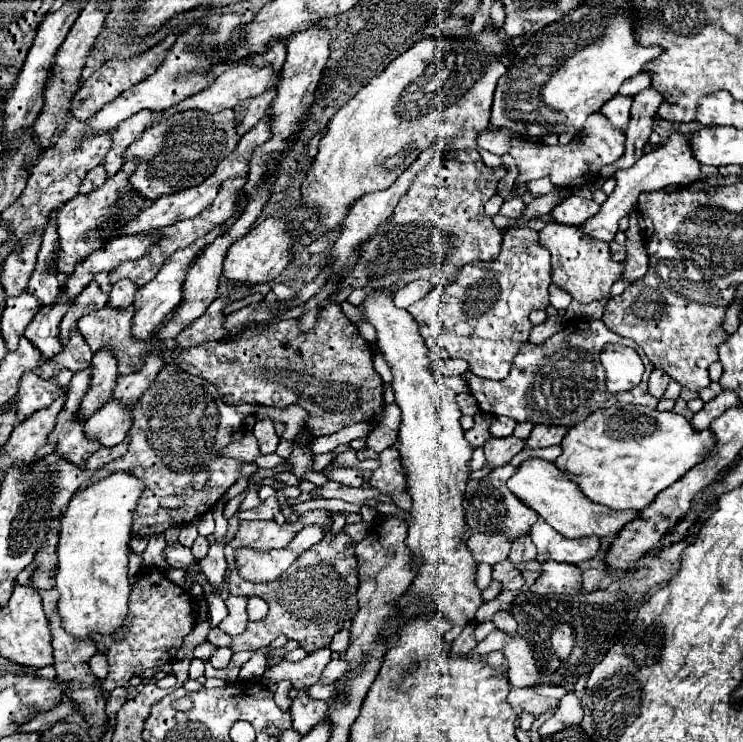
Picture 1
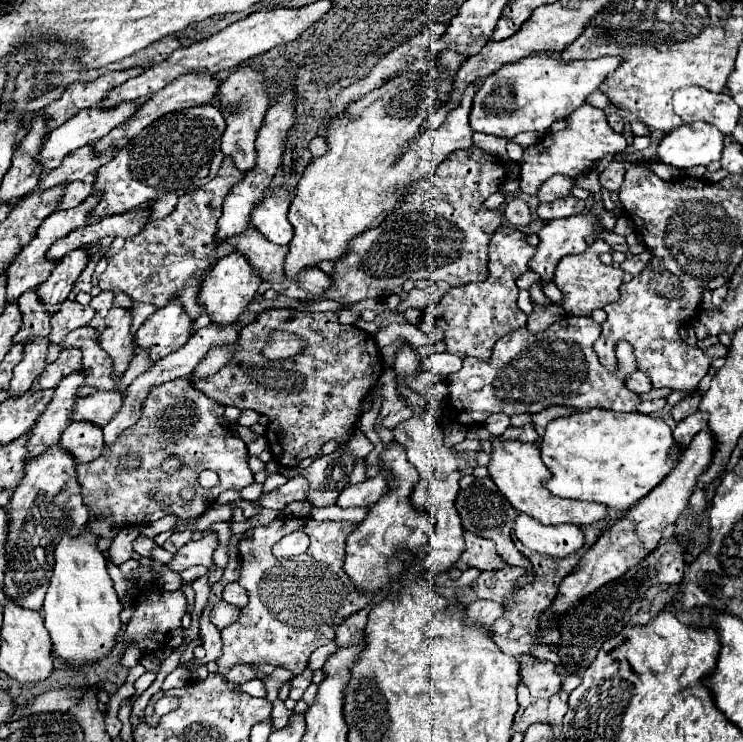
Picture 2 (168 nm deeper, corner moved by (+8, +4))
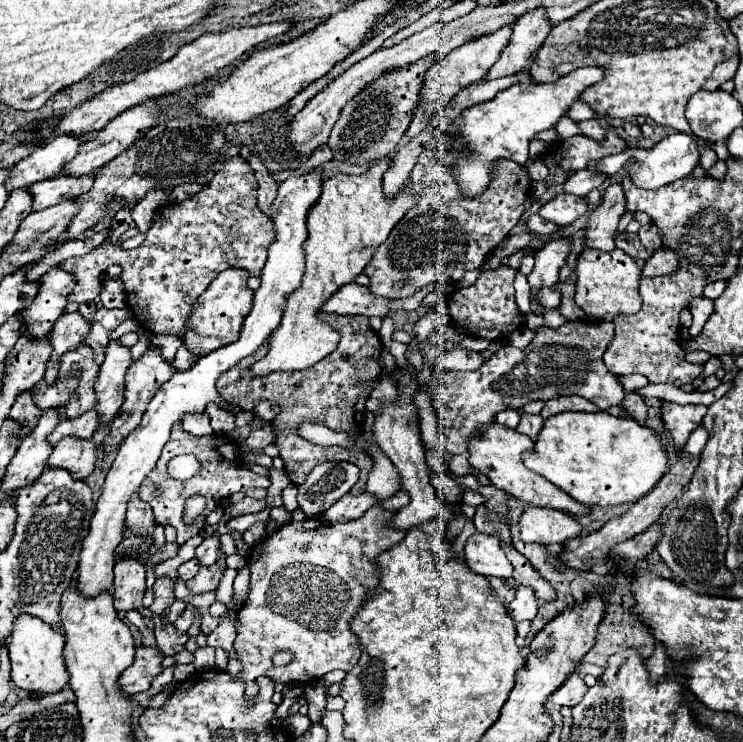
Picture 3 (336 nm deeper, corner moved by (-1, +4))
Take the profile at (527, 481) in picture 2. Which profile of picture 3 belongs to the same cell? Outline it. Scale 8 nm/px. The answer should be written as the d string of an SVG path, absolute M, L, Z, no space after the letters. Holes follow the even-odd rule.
M495 422L495 424L489 424L485 430L481 430L479 434L475 434L473 440L469 442L469 462L473 464L473 468L477 472L489 476L489 480L497 488L505 490L509 496L515 496L515 498L531 504L531 506L563 510L571 516L591 514L589 506L577 504L577 500L573 500L571 496L561 492L557 486L549 484L545 478L541 478L539 474L533 474L529 468L525 468L523 452L531 452L531 448L535 448L535 442L529 436L523 436L517 430L511 430L511 428L503 428Z

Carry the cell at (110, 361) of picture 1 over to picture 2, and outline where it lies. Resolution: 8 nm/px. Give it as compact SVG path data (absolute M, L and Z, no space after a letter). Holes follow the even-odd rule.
M74 372L56 386L50 404L46 406L44 414L38 416L38 420L30 430L28 460L38 458L50 446L56 446L60 442L62 430L70 424L68 416L72 412L72 406L76 402L76 392L82 382L84 382L84 372Z

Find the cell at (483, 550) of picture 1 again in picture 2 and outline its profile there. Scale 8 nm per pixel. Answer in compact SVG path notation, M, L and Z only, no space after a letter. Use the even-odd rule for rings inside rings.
M464 532L464 550L460 554L460 562L464 562L468 568L476 568L480 572L502 570L506 566L504 560L496 554L494 544L472 532Z

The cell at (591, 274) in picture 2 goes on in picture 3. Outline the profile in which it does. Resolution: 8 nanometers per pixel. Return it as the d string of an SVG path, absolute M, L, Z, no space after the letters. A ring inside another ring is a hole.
M615 248L611 252L597 252L597 250L583 250L577 258L575 266L575 304L585 310L587 316L603 318L607 314L635 314L641 308L639 296L639 278L641 268L629 258L623 250Z

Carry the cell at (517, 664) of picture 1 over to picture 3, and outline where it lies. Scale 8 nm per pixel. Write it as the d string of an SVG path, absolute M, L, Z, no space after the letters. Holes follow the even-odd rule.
M571 674L569 680L565 680L565 684L561 684L561 688L557 688L557 692L553 692L553 696L549 696L549 702L555 706L575 706L581 702L583 694L587 692L585 682L579 678L579 674Z

